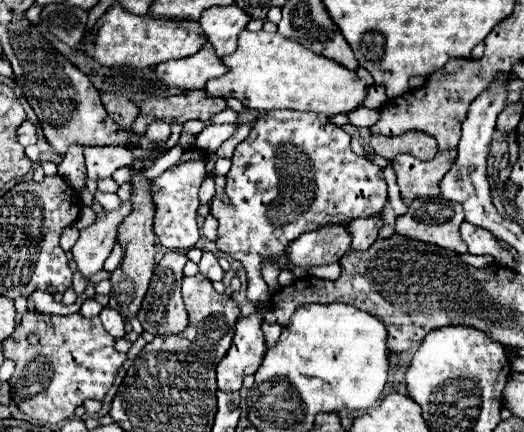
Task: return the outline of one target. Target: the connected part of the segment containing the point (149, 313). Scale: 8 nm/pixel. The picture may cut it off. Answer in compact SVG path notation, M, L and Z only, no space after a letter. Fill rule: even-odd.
M170 250L164 254L164 258L158 262L154 276L150 280L150 288L146 292L146 298L142 302L142 308L138 312L138 320L144 326L146 332L160 336L160 334L180 334L188 328L188 312L184 308L182 296L180 296L180 280L182 280L182 268L188 262L186 254L180 250Z

